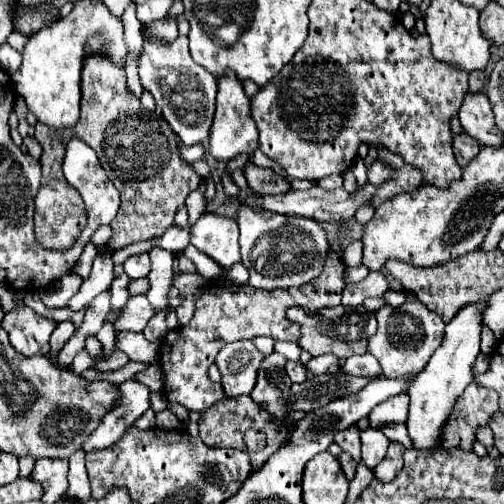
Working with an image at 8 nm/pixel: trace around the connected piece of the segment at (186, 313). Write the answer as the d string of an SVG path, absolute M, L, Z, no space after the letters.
M183 297L181 305L177 307L177 317L179 317L181 325L185 325L193 317L193 309L195 309L195 299L193 297Z

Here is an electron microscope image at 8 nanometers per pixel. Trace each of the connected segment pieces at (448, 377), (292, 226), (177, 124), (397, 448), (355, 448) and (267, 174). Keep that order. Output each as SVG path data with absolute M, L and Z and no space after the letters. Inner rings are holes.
M489 295L481 297L477 303L465 305L457 311L457 315L447 323L445 337L439 349L429 359L427 367L409 383L409 419L407 429L419 449L431 449L439 443L439 433L443 429L443 421L451 415L455 399L465 391L465 387L473 381L473 365L479 355L479 339L481 339L481 323L483 311L489 303Z
M239 205L237 211L239 223L239 245L241 245L241 261L249 269L249 283L259 289L275 289L275 287L299 287L317 277L319 269L323 269L323 257L329 251L329 241L325 231L317 221L269 213L259 207Z
M179 37L173 45L153 45L145 43L139 67L145 71L145 89L153 93L157 103L157 113L171 125L185 145L203 143L209 139L209 129L215 111L217 79L195 63L189 53L187 37Z
M395 441L389 443L385 459L373 469L373 475L375 475L377 481L389 483L389 481L393 481L399 475L399 471L403 469L403 451L405 451L403 445L399 445Z
M351 425L351 427L343 429L343 431L337 431L337 433L335 433L335 443L337 443L345 453L349 453L355 463L361 461L361 451L359 451L361 441L359 441L359 429L357 429L357 425Z
M247 163L243 167L245 179L249 183L249 189L255 191L257 195L271 195L271 193L287 193L291 187L287 183L287 179L283 175L277 173L277 181L275 181L275 171L259 167L255 163Z

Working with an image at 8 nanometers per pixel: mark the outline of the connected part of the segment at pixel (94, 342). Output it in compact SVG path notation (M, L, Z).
M89 335L87 339L85 339L85 349L87 349L87 353L93 357L93 361L103 361L103 355L101 355L101 341L95 337L95 335Z

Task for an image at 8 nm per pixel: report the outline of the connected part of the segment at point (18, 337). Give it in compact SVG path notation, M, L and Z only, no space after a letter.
M27 305L15 307L13 311L5 313L3 319L3 329L9 335L11 345L25 357L33 357L35 353L47 353L49 335L53 333L55 325L57 323L53 319L37 315Z

